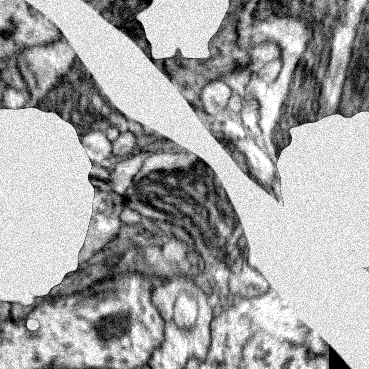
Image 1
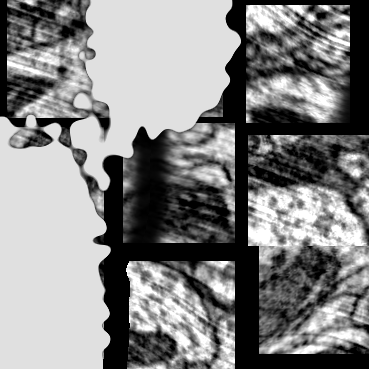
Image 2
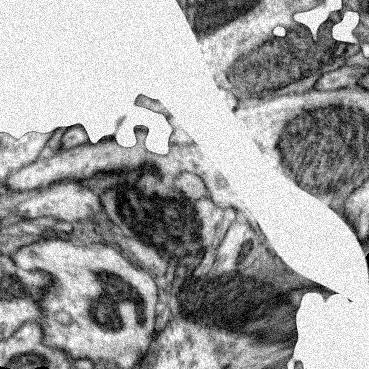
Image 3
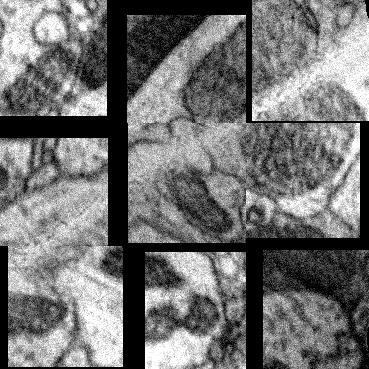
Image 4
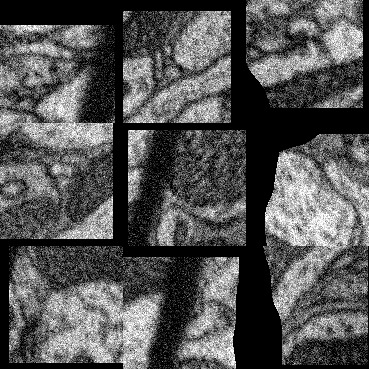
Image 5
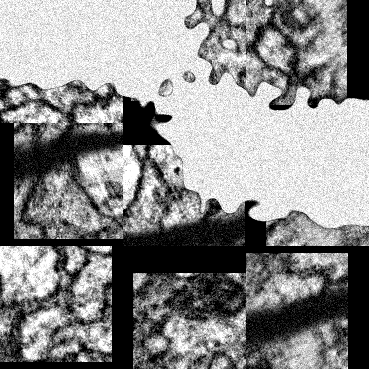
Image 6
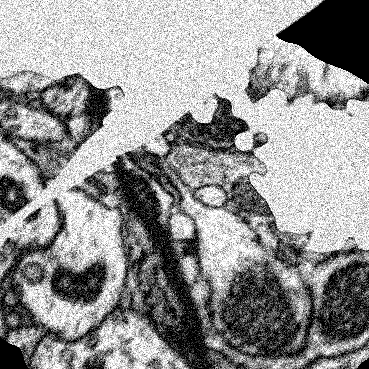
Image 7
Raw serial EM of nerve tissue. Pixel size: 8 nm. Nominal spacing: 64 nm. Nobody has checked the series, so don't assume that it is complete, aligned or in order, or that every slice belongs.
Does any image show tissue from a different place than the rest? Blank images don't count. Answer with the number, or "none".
6

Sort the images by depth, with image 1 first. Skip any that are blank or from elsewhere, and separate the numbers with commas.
1, 7, 2, 3, 5, 4

